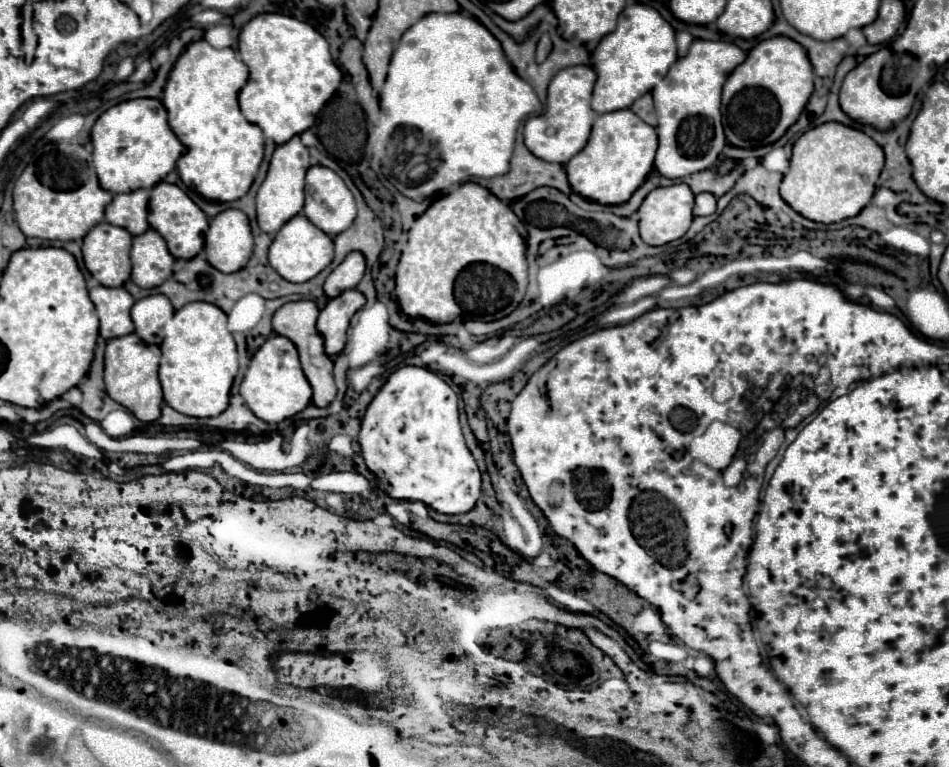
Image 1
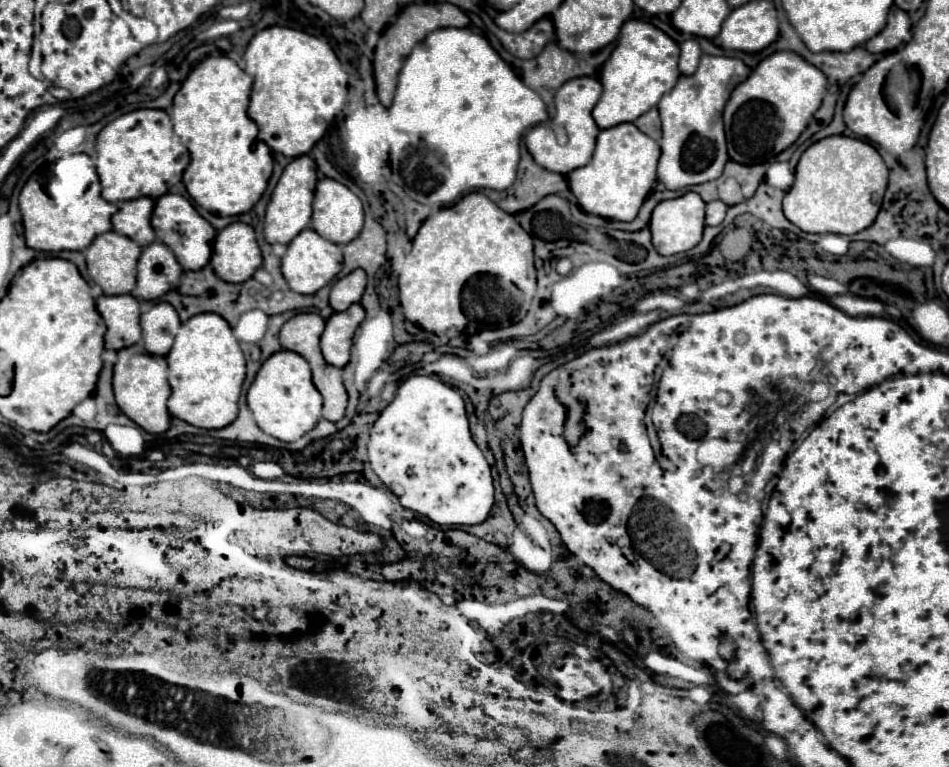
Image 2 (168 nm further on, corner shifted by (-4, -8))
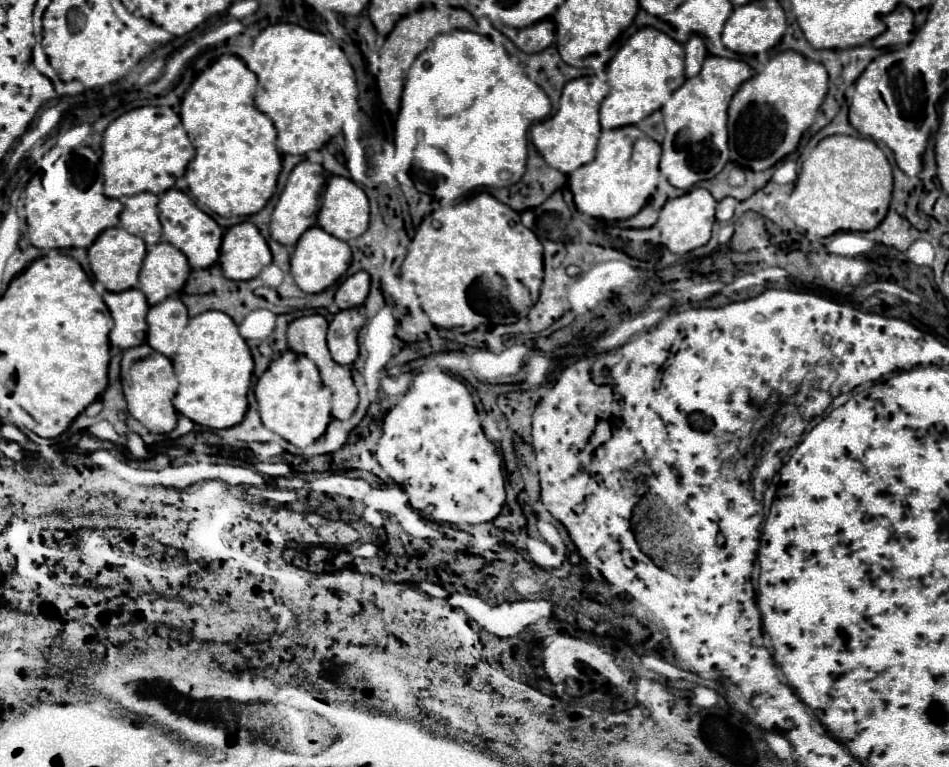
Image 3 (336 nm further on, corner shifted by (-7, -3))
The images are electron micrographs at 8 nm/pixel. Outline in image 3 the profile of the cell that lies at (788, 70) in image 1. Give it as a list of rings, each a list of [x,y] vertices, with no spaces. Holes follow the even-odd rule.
[[[795,50],[773,56],[751,80],[741,84],[729,104],[731,160],[741,168],[759,172],[795,152],[803,136],[811,137],[817,133],[838,112],[820,111],[828,89],[829,75],[823,64],[805,58]]]

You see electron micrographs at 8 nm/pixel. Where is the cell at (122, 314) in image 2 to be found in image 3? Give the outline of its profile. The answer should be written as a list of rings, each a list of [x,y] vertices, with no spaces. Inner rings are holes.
[[[129,288],[123,292],[103,292],[103,302],[113,318],[109,340],[115,348],[127,350],[139,346],[147,338],[147,298],[141,290]]]

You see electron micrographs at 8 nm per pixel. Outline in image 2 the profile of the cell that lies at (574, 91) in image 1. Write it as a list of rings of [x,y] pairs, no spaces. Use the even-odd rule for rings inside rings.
[[[576,77],[566,81],[554,99],[554,119],[548,125],[536,125],[534,129],[528,131],[526,135],[526,149],[530,151],[530,155],[534,157],[534,161],[554,173],[560,175],[568,175],[570,171],[584,167],[592,153],[594,153],[594,143],[596,143],[596,135],[600,133],[598,125],[592,119],[592,109],[598,103],[602,95],[602,83],[594,77]]]

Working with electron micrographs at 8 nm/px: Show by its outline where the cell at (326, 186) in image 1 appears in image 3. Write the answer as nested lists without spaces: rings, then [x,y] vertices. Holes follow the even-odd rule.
[[[329,176],[317,224],[339,240],[355,240],[369,226],[367,194],[349,178]]]

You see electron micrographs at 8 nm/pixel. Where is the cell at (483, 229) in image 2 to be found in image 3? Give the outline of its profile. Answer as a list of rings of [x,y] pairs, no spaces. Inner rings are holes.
[[[487,192],[427,214],[401,266],[405,296],[417,296],[417,306],[437,328],[457,328],[459,332],[471,332],[485,320],[491,324],[513,324],[527,316],[539,298],[543,277],[543,245],[537,234],[521,224],[519,212]]]

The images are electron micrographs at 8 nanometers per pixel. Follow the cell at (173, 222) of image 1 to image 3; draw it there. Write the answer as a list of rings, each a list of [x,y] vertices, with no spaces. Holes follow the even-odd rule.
[[[171,188],[163,194],[159,194],[159,210],[161,210],[161,226],[163,226],[163,240],[179,248],[185,256],[191,268],[211,268],[215,266],[219,258],[221,238],[223,230],[221,226],[203,210],[195,206],[195,202],[181,190]]]

